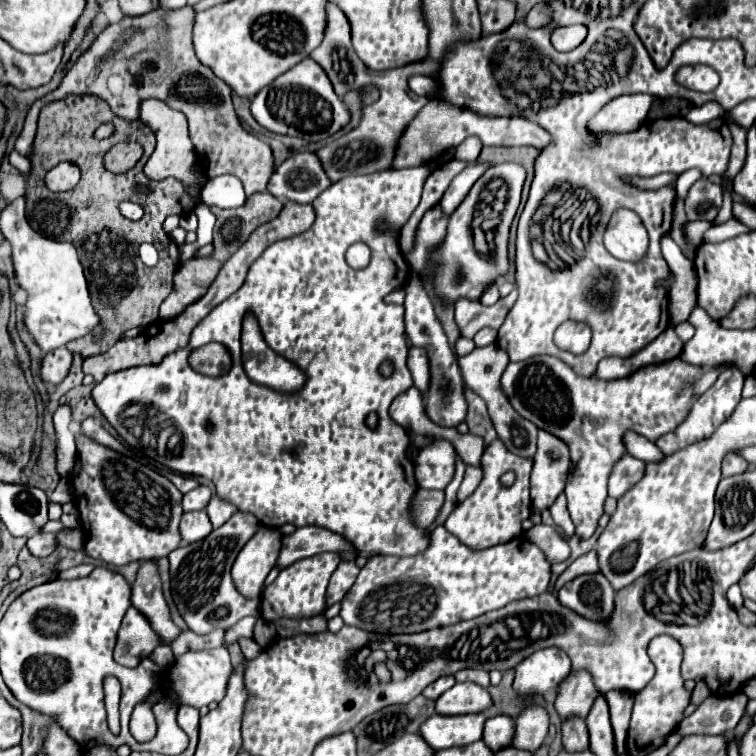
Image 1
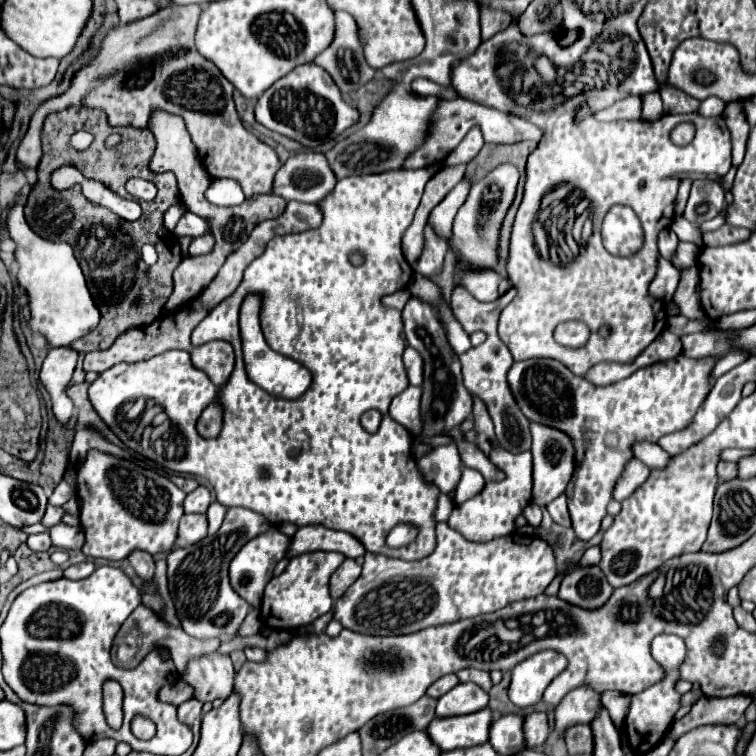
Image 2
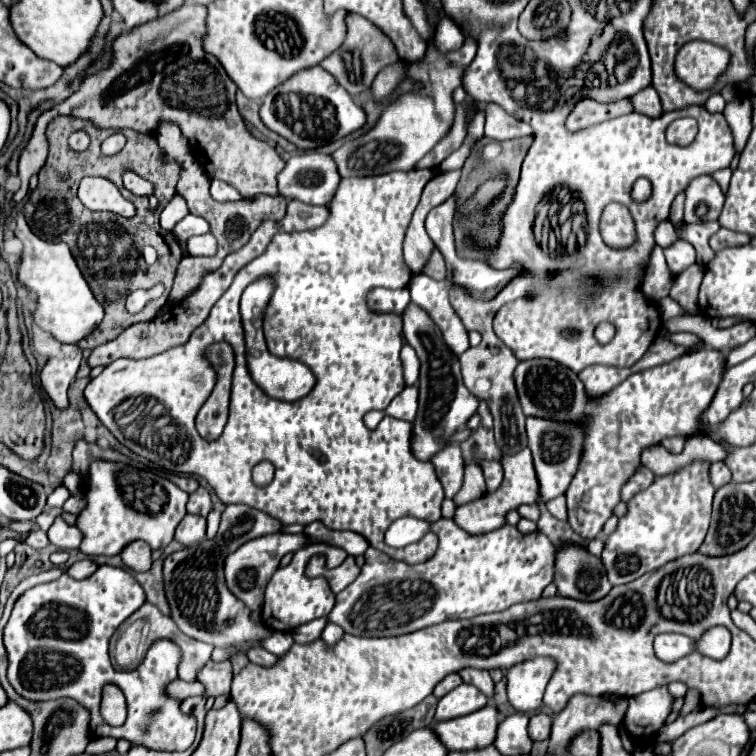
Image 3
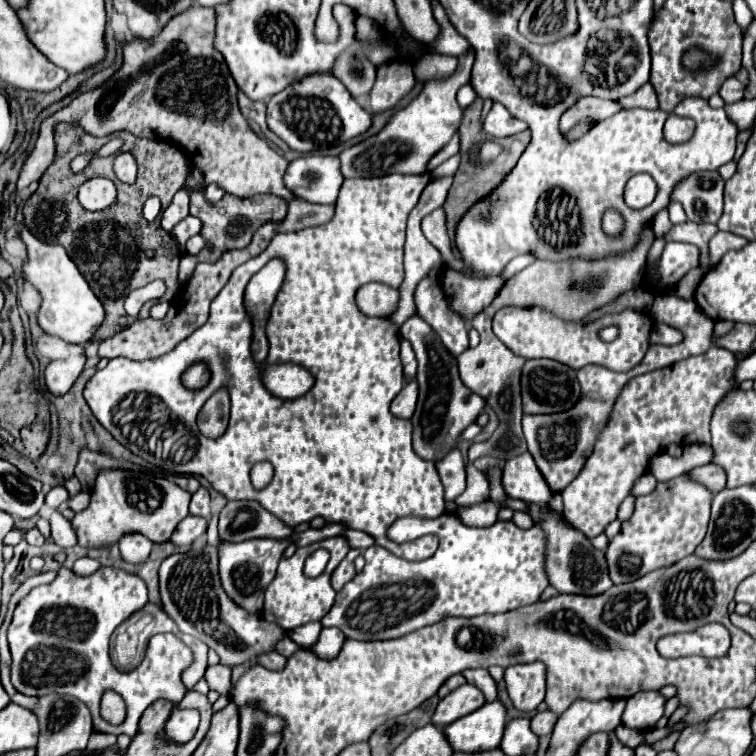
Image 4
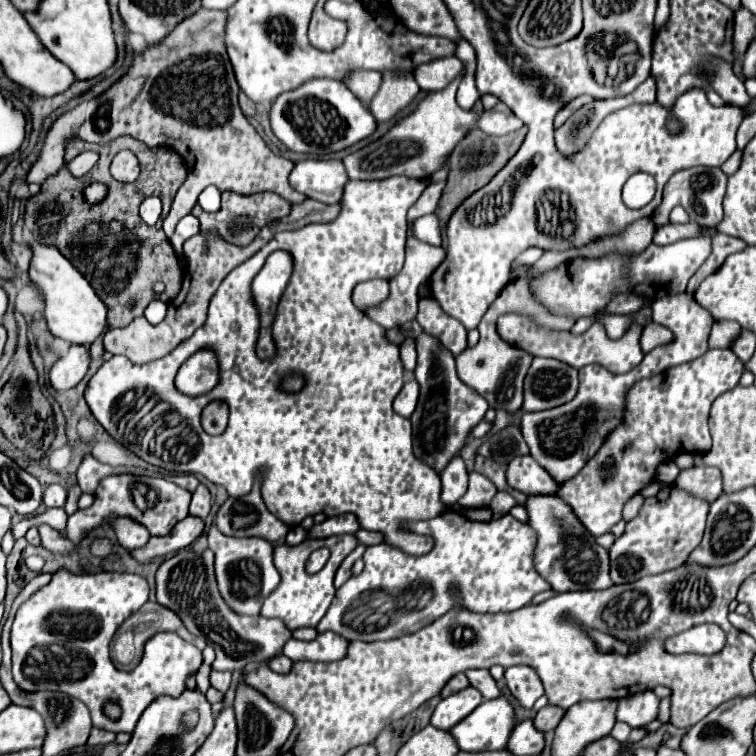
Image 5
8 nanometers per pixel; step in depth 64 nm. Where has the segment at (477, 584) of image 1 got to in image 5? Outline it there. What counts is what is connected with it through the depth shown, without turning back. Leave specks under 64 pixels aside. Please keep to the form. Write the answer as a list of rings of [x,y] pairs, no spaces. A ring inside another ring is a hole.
[[[448,510],[434,518],[434,528],[428,536],[434,540],[434,546],[422,556],[408,556],[404,550],[386,542],[368,546],[364,552],[364,570],[358,576],[350,576],[336,590],[316,630],[320,634],[326,630],[344,634],[350,642],[392,640],[412,634],[448,612],[452,606],[448,596],[450,584],[464,588],[464,606],[474,612],[518,610],[534,594],[552,588],[532,566],[536,546],[534,530],[510,514],[492,518],[490,522],[472,522]]]

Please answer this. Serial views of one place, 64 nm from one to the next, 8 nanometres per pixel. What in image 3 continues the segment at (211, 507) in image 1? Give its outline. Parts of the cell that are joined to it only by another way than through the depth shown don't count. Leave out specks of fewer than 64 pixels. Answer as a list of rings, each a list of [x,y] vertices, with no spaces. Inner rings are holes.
[[[211,510],[207,516],[207,529],[206,538],[211,540],[211,537],[215,537],[220,524],[220,512],[218,510]]]

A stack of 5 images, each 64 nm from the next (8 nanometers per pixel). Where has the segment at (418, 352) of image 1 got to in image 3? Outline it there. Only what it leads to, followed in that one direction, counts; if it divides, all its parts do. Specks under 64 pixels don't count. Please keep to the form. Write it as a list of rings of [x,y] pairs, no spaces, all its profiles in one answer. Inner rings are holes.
[[[404,344],[400,356],[402,356],[402,366],[404,366],[404,380],[406,382],[416,382],[418,380],[418,368],[420,368],[416,352],[408,344]]]

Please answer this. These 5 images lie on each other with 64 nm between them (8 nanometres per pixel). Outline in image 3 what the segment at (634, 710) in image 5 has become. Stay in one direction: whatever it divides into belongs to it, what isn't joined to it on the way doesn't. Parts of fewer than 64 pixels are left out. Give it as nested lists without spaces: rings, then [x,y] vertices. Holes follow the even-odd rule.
[[[666,686],[628,698],[630,706],[624,716],[624,728],[630,732],[630,736],[634,736],[638,746],[650,744],[652,736],[658,732],[658,728],[670,714],[672,700],[674,698],[668,694]]]

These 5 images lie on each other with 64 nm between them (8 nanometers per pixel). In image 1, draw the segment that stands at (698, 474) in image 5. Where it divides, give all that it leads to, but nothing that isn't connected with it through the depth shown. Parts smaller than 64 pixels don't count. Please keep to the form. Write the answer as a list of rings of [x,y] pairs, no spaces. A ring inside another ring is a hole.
[[[730,452],[724,462],[722,462],[722,476],[728,478],[728,476],[736,476],[736,474],[742,474],[748,470],[748,462],[742,460],[740,456],[736,456],[734,452]]]

